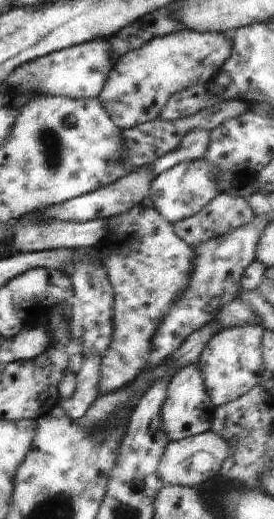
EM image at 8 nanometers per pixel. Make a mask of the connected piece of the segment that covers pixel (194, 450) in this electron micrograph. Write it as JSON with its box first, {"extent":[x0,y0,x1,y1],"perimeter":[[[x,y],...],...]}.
{"extent":[158,430,229,487],"perimeter":[[[211,430],[178,441],[170,440],[164,448],[158,466],[161,482],[164,485],[192,487],[199,486],[207,480],[213,480],[217,474],[220,474],[224,458],[227,458],[229,449],[228,441]]]}

